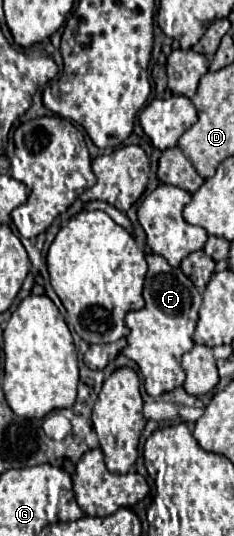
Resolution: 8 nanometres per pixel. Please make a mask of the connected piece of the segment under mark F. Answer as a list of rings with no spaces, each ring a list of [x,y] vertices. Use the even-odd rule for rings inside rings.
[[[147,255],[147,263],[149,271],[143,287],[145,307],[127,313],[125,323],[131,333],[127,337],[127,347],[121,353],[139,365],[145,381],[145,391],[151,397],[159,397],[181,387],[185,381],[179,359],[193,347],[191,337],[197,325],[201,295],[181,269],[173,269],[163,257]]]

